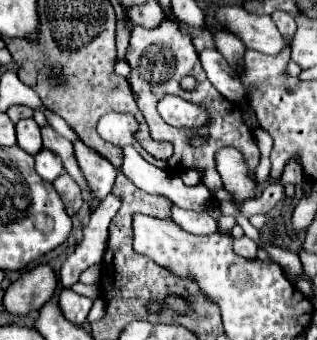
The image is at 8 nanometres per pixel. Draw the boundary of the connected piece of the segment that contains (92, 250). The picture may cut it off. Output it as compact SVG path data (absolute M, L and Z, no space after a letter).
M110 193L106 199L100 203L98 211L92 213L88 227L84 229L84 239L76 247L76 251L66 259L66 263L60 269L60 281L64 287L72 287L84 269L88 269L94 263L102 261L104 249L106 249L106 239L108 239L108 225L112 217L116 215L120 207L118 195Z

